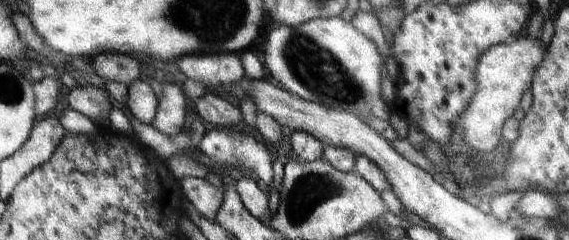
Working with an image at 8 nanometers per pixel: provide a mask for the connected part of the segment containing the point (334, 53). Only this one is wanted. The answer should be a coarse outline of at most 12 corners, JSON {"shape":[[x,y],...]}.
{"shape":[[343,17],[272,26],[264,66],[308,102],[389,120],[385,58]]}

